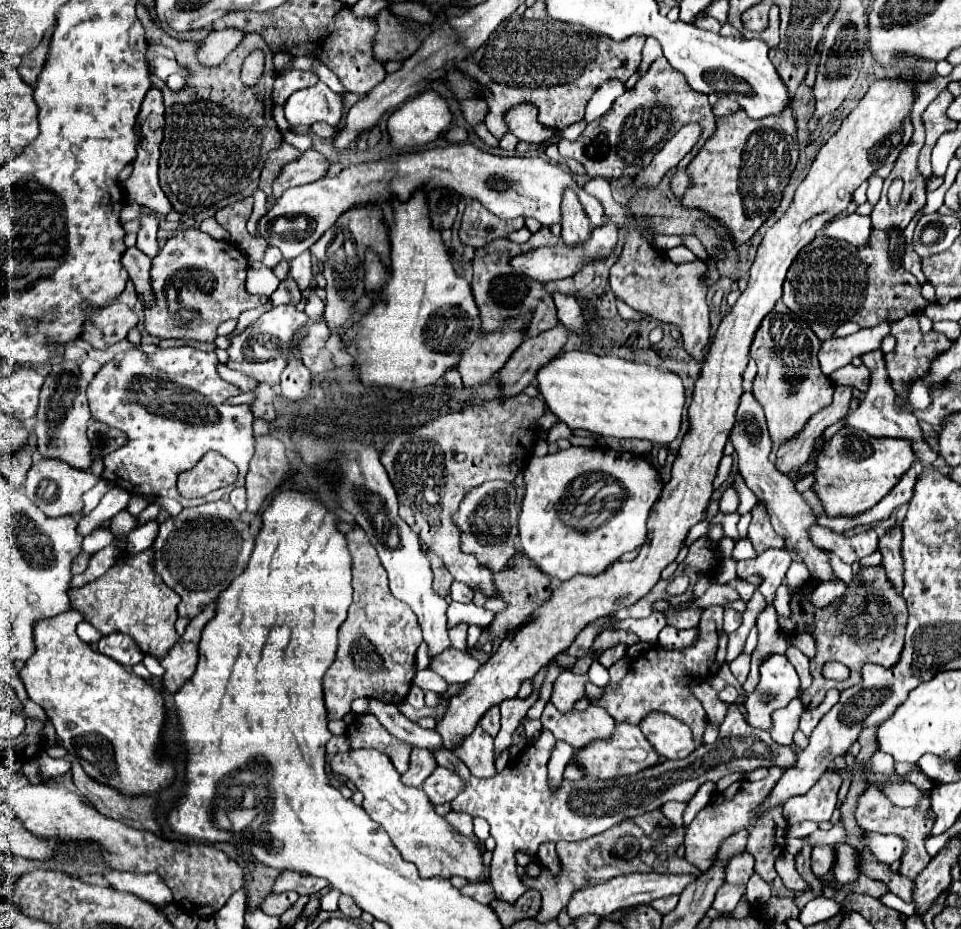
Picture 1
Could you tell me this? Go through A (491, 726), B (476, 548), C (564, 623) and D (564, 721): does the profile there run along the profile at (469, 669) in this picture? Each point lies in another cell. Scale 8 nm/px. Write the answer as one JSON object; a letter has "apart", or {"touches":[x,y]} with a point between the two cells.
{"A":"apart","B":"apart","C":{"touches":[475,674]},"D":"apart"}

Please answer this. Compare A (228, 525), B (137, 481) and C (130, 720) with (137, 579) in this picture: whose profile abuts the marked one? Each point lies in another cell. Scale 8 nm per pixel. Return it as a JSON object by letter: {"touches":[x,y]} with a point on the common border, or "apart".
{"A":{"touches":[164,581]},"B":"apart","C":{"touches":[78,611]}}

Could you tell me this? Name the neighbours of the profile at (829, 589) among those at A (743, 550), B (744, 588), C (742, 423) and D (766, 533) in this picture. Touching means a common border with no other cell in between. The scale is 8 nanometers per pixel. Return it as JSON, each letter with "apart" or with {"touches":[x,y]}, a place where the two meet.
{"A":"apart","B":"apart","C":{"touches":[828,579]},"D":"apart"}

